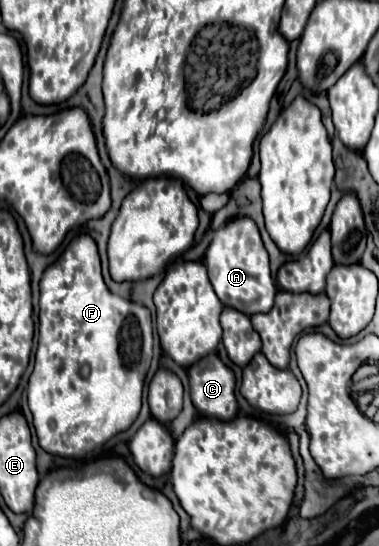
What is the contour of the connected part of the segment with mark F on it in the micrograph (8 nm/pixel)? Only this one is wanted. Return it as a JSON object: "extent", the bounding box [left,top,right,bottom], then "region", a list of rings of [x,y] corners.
{"extent":[28,235,153,457],"region":[[[82,235],[78,239],[78,243],[74,243],[72,247],[68,247],[62,255],[62,259],[56,265],[50,265],[40,281],[40,339],[38,339],[38,349],[36,349],[36,363],[34,363],[34,371],[30,375],[28,381],[28,405],[34,417],[34,429],[38,435],[38,443],[44,451],[52,453],[52,455],[62,455],[62,457],[84,457],[88,451],[104,445],[110,437],[114,437],[120,431],[126,431],[134,419],[140,413],[140,401],[142,401],[142,383],[144,377],[148,373],[150,367],[150,359],[153,357],[153,328],[152,317],[148,307],[138,305],[134,301],[122,299],[120,295],[110,293],[110,289],[106,287],[104,279],[102,279],[102,271],[100,271],[100,261],[98,261],[98,249],[92,237]]]}

